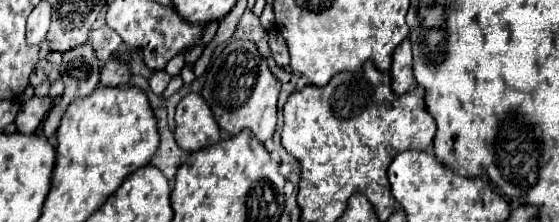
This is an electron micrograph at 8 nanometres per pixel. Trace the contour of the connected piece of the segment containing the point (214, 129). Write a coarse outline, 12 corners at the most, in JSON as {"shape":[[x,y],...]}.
{"shape":[[200,94],[176,106],[174,134],[188,152],[220,140],[220,126]]}

